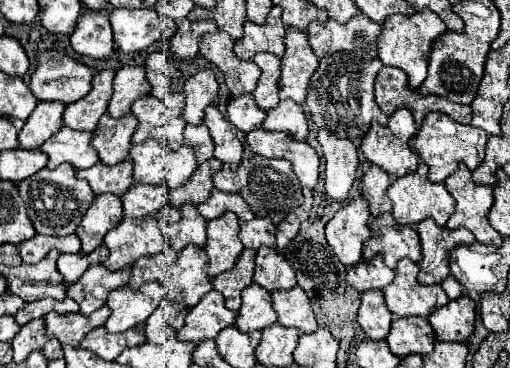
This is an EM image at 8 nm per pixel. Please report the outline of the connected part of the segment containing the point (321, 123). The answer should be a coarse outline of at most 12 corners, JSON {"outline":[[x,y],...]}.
{"outline":[[322,57],[306,105],[316,127],[356,139],[372,119],[382,63]]}

